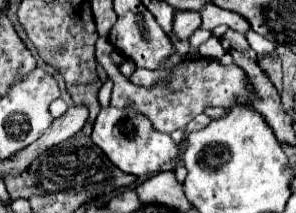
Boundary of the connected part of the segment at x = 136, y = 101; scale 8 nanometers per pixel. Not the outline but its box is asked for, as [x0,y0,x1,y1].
[97,38,257,134]

